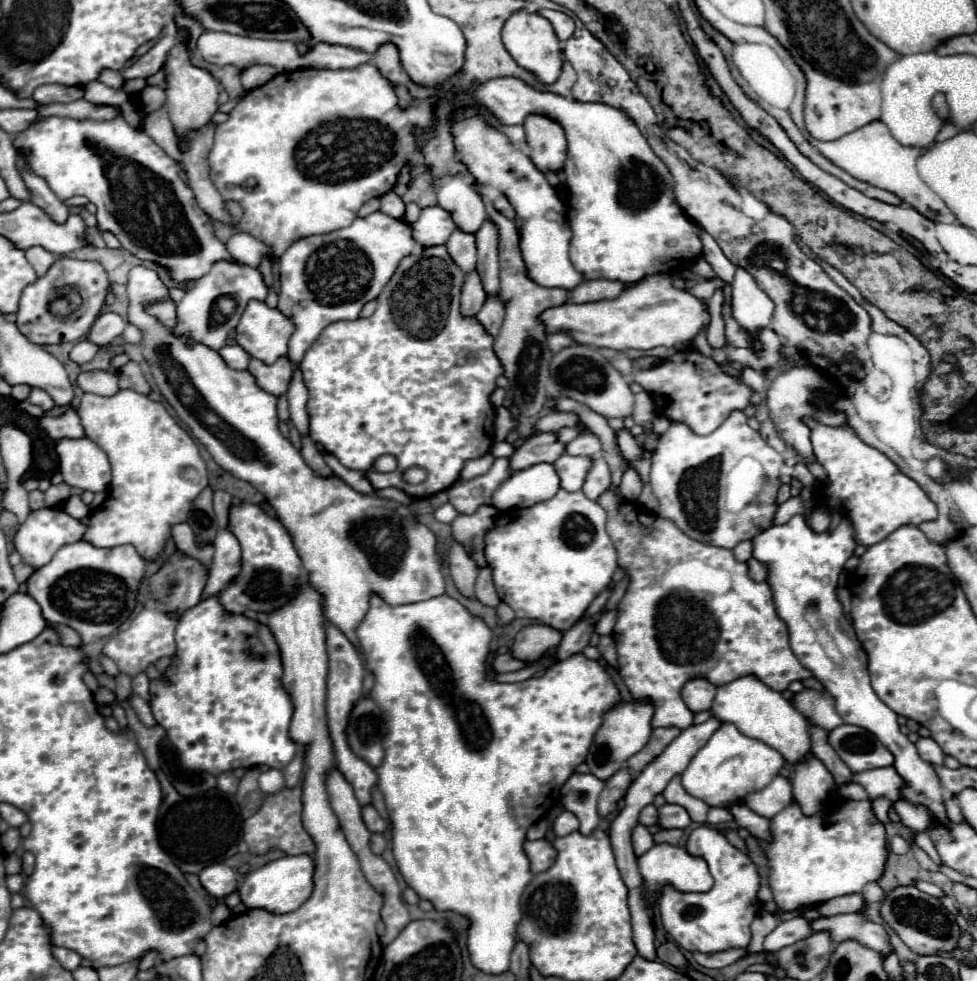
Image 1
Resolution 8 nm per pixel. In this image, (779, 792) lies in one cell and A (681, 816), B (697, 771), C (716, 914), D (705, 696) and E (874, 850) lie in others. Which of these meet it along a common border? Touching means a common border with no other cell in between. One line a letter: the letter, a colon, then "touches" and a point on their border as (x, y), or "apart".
A: apart
B: touches (760, 790)
C: apart
D: apart
E: touches (781, 810)

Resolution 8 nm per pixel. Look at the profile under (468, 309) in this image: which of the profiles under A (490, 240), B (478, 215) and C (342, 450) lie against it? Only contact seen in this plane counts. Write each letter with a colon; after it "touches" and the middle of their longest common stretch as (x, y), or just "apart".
A: touches (481, 283)
B: apart
C: touches (459, 301)

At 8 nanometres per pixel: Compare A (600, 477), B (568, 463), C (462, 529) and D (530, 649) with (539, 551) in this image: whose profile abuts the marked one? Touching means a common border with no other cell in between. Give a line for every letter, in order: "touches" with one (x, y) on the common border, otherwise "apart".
A: touches (587, 496)
B: touches (569, 490)
C: touches (484, 541)
D: touches (549, 626)

